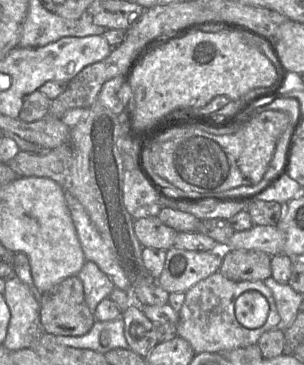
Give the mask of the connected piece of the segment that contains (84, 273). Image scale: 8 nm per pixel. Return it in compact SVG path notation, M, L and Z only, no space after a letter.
M86 261L77 277L82 281L86 304L95 312L98 304L110 297L115 285L92 261Z

